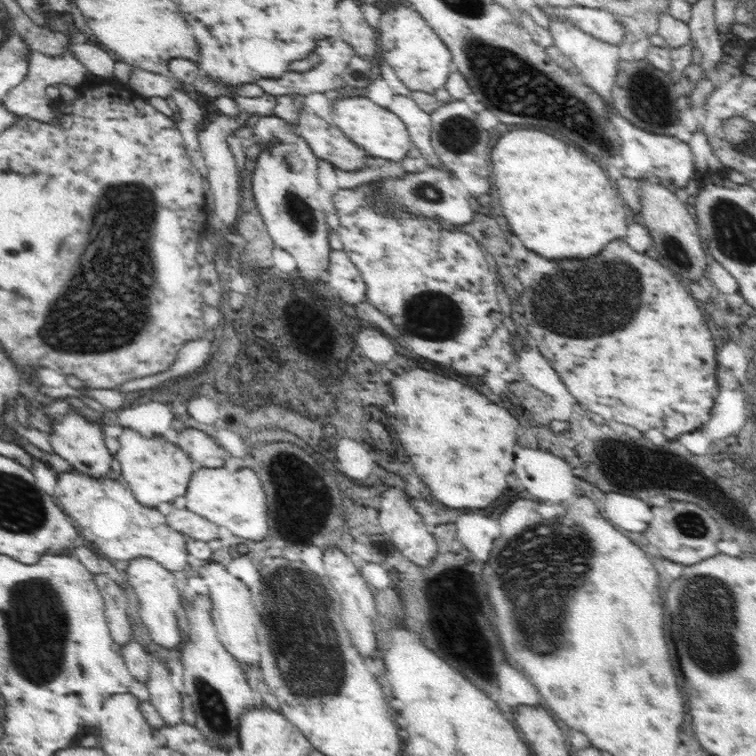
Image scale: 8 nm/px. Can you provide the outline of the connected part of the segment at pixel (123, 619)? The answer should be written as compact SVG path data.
M104 572L95 574L93 577L105 602L103 613L112 639L118 645L124 646L133 639L133 625L128 621L129 617L126 614L129 603L126 602L125 597L122 595L123 590L118 582L113 582Z

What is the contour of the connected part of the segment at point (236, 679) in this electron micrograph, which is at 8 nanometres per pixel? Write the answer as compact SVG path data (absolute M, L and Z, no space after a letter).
M197 594L191 602L190 600L182 600L182 604L184 604L183 608L189 622L188 641L183 641L181 647L176 650L178 657L184 665L183 676L202 680L202 682L206 682L208 686L212 686L218 692L222 704L226 706L226 716L228 716L228 724L230 724L228 740L216 740L216 730L210 725L208 725L208 728L202 728L202 726L198 726L198 728L207 738L208 744L228 751L232 746L239 745L239 738L234 738L234 736L238 736L240 714L247 709L259 705L259 697L248 684L245 678L245 669L234 657L226 652L224 647L222 647L222 643L220 643L215 624L212 622L211 599L204 594Z

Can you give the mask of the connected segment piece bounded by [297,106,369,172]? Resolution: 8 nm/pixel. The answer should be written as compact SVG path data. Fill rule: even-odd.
M305 106L299 110L298 126L300 129L297 134L302 135L309 146L314 148L313 155L318 160L330 162L336 169L346 172L368 168L365 159L369 156L365 150L351 144L338 127L326 123Z

